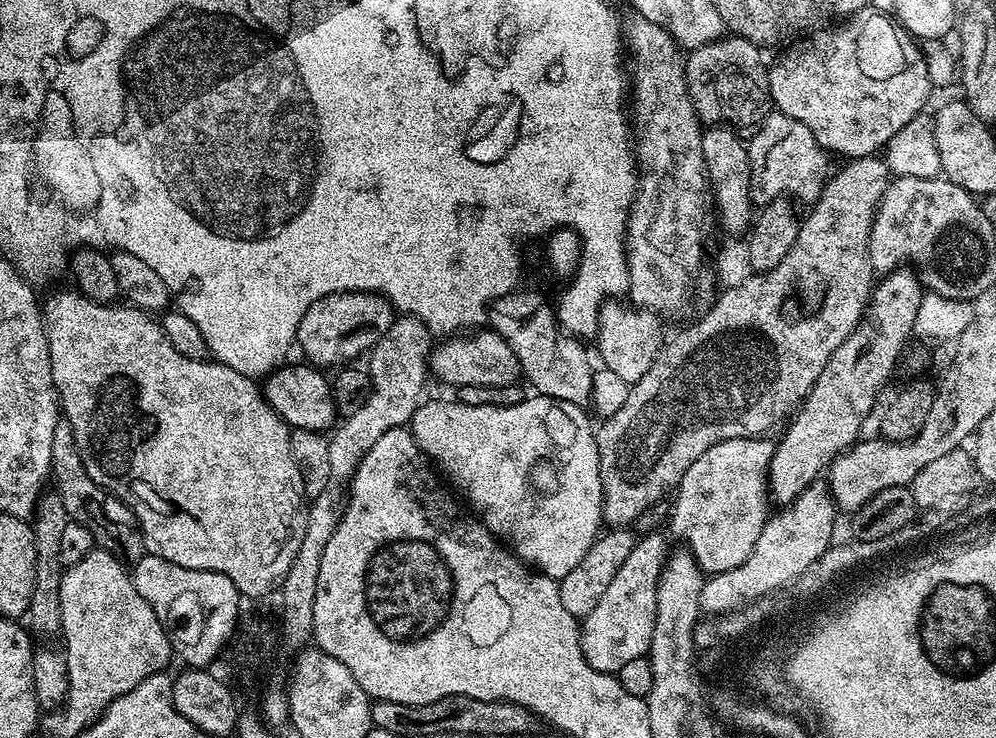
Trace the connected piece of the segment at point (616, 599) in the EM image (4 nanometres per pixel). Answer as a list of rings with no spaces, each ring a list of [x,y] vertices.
[[[660,532],[640,536],[634,550],[622,562],[618,574],[614,574],[606,594],[598,600],[598,606],[583,617],[580,630],[580,645],[586,662],[599,672],[619,674],[622,666],[634,658],[647,654],[645,644],[652,640],[658,606],[658,582],[664,562],[670,555],[670,547]]]

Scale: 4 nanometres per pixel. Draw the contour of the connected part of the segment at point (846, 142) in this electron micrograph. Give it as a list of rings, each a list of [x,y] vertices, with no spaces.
[[[869,6],[860,12],[855,12],[847,20],[825,28],[823,32],[813,32],[811,36],[796,41],[785,51],[788,52],[785,56],[777,58],[776,65],[773,63],[768,70],[768,85],[770,86],[773,105],[790,118],[798,118],[798,122],[802,122],[802,126],[810,126],[814,138],[820,143],[821,148],[829,154],[837,152],[838,155],[844,156],[843,158],[859,158],[879,153],[881,149],[888,145],[890,138],[894,138],[894,134],[898,134],[898,130],[902,130],[902,126],[906,126],[906,122],[910,122],[910,118],[919,116],[925,111],[924,103],[927,102],[928,95],[934,88],[934,82],[928,77],[926,70],[925,53],[920,52],[919,47],[921,48],[921,45],[909,36],[906,29],[901,28],[889,13],[878,12],[875,8]]]

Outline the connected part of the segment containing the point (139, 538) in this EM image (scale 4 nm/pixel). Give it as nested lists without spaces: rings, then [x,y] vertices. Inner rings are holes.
[[[66,418],[60,419],[54,426],[54,439],[50,446],[50,462],[52,471],[50,473],[51,483],[54,490],[62,498],[62,506],[66,506],[66,514],[69,520],[76,520],[96,540],[96,547],[114,554],[120,563],[125,566],[137,564],[146,555],[144,546],[144,535],[140,533],[139,527],[128,524],[115,524],[106,513],[103,512],[103,500],[106,499],[105,493],[86,474],[86,466],[82,466],[82,454],[78,450],[78,442],[74,438],[74,426]]]

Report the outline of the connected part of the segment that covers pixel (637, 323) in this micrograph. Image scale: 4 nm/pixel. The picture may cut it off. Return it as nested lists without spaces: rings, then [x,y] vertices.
[[[612,298],[600,306],[600,326],[598,341],[600,340],[600,356],[603,367],[614,370],[618,378],[622,378],[629,385],[633,384],[654,362],[662,347],[660,340],[661,317],[655,312],[646,312],[643,308],[631,303],[619,304],[619,299]]]

